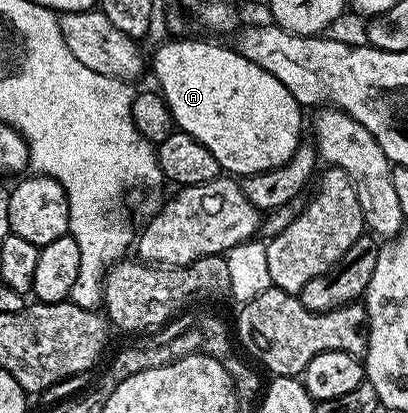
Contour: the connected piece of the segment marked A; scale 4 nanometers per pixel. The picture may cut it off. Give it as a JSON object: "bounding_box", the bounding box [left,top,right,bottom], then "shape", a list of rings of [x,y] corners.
{"bounding_box":[149,38,304,176],"shape":[[[179,38],[176,42],[167,42],[164,46],[157,47],[155,59],[152,62],[150,59],[149,66],[150,69],[151,66],[155,69],[155,78],[159,81],[157,89],[162,94],[163,99],[167,101],[167,107],[173,116],[176,127],[185,131],[189,136],[193,136],[193,140],[201,140],[201,144],[205,144],[205,148],[209,148],[209,152],[213,152],[220,171],[231,176],[260,174],[285,164],[285,160],[289,160],[289,156],[293,156],[293,152],[301,144],[302,138],[299,137],[303,134],[304,107],[299,105],[299,101],[293,96],[293,92],[289,92],[289,88],[285,88],[285,84],[281,84],[281,80],[277,80],[277,76],[273,76],[273,72],[265,72],[265,68],[253,64],[253,60],[245,60],[245,56],[238,54],[230,45],[218,46],[215,42],[198,42],[195,38]]]}

